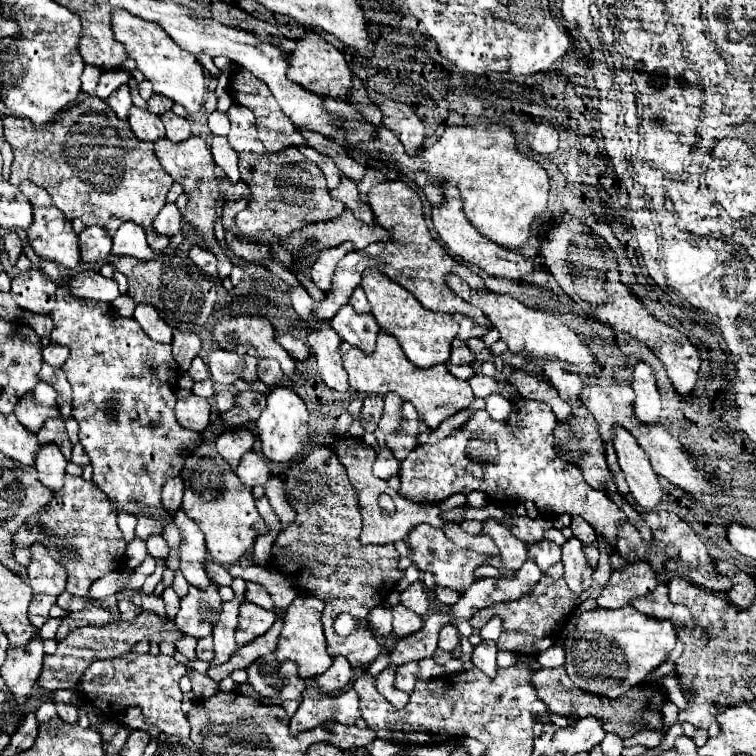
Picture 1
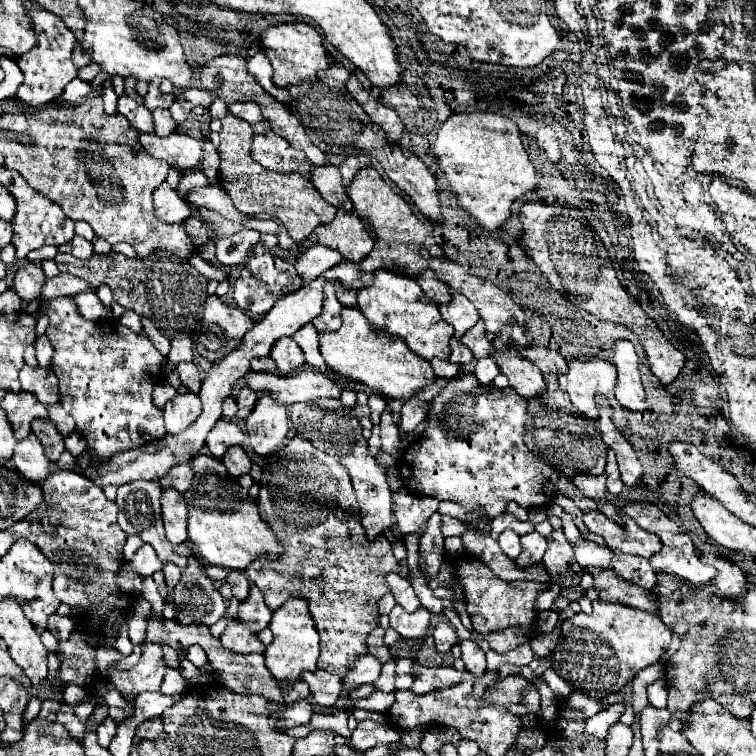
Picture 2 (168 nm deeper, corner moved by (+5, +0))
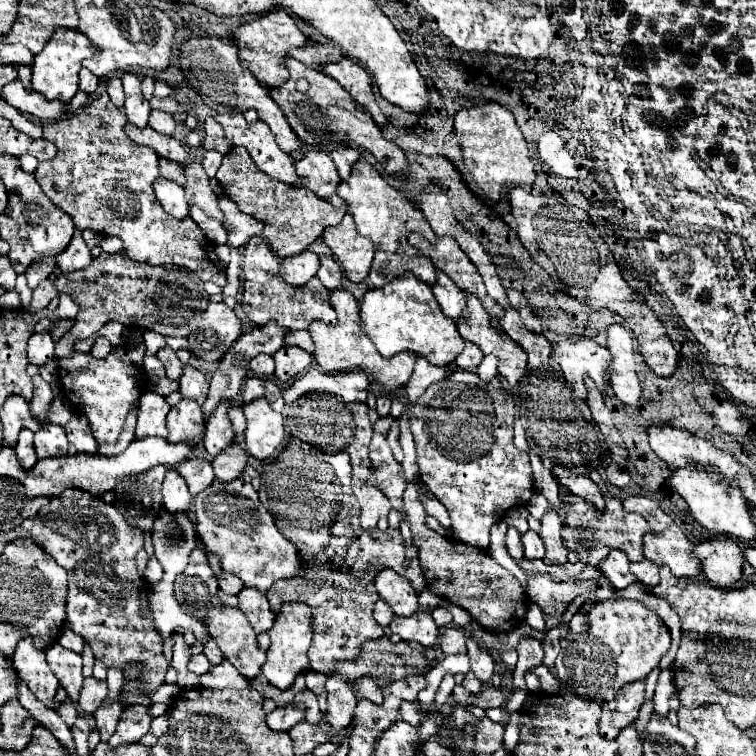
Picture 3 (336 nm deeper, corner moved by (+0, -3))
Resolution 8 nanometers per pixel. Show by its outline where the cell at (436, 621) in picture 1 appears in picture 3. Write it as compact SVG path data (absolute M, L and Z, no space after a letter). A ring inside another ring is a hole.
M330 675L326 681L326 695L326 723L340 733L352 721L352 711L356 709L356 691L352 689L352 683L348 683L348 679L340 679L340 675Z

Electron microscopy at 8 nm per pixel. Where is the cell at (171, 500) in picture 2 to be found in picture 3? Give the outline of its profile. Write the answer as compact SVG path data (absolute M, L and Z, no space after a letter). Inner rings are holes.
M168 467L162 483L162 501L168 507L168 511L186 511L190 507L192 495L184 483L184 479L174 471L174 467Z

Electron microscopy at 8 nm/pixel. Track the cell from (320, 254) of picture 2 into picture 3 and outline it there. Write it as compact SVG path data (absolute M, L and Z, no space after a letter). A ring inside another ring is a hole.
M304 249L302 253L298 255L292 255L292 257L286 257L282 263L280 263L280 275L286 283L294 285L294 287L300 287L304 283L308 283L318 271L318 255Z

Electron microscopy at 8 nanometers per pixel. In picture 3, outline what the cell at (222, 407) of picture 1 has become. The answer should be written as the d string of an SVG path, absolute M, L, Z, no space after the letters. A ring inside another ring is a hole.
M238 405L230 407L230 409L228 409L228 415L230 415L230 421L232 421L232 431L234 431L236 435L244 433L244 429L246 429L246 419L244 419L244 413L240 411L240 407L238 407Z

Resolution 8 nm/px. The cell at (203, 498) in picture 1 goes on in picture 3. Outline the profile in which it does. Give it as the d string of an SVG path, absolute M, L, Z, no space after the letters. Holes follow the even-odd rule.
M242 479L230 483L214 481L204 493L196 495L196 517L196 531L204 549L220 555L222 569L238 575L244 587L266 593L274 581L298 577L302 573L302 557L296 545L276 529L272 515L260 503L250 483Z

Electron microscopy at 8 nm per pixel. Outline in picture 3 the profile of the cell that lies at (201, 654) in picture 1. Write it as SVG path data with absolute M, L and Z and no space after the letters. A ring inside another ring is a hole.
M200 653L200 655L196 655L196 657L192 657L192 659L190 659L188 669L190 669L192 673L196 673L196 675L202 675L202 673L208 673L210 663L208 663L206 655L204 655L204 653Z

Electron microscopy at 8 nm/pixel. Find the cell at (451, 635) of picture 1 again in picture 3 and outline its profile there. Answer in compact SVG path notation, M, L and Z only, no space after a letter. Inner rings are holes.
M450 627L450 629L442 631L440 649L442 649L444 655L466 653L466 633L462 629L458 629L458 627Z

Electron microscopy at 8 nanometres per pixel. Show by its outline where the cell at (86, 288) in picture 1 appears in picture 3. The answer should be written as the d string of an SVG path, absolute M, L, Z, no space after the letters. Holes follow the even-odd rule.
M50 279L42 281L42 283L34 289L34 293L32 293L32 301L30 301L28 311L32 311L32 313L34 313L34 311L38 311L38 309L48 307L48 303L50 303L56 295L58 295L58 291L56 291L54 283L52 283Z

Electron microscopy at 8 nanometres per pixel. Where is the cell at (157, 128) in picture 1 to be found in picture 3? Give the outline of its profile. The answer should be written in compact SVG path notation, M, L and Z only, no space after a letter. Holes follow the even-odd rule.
M126 73L122 77L122 85L124 85L124 95L126 95L124 113L126 113L128 121L134 123L136 127L146 127L148 115L150 115L150 103L142 95L138 77L132 73Z

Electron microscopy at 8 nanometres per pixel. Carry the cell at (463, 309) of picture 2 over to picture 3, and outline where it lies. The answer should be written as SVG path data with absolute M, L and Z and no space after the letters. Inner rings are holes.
M438 271L436 275L438 275L438 277L436 277L436 283L432 285L432 291L434 291L434 295L436 295L436 301L440 303L442 311L444 311L448 317L452 317L454 321L458 321L460 311L464 311L464 307L466 307L464 293L462 293L460 287L456 287L456 283L454 283L450 277L444 275L442 271Z

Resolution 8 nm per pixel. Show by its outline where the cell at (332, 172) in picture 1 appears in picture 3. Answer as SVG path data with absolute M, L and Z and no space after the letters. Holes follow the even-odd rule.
M218 113L216 121L224 127L224 133L234 147L244 147L250 153L260 171L288 185L294 185L294 159L288 153L280 151L280 147L276 147L272 131L268 131L264 123L248 123L242 113Z

